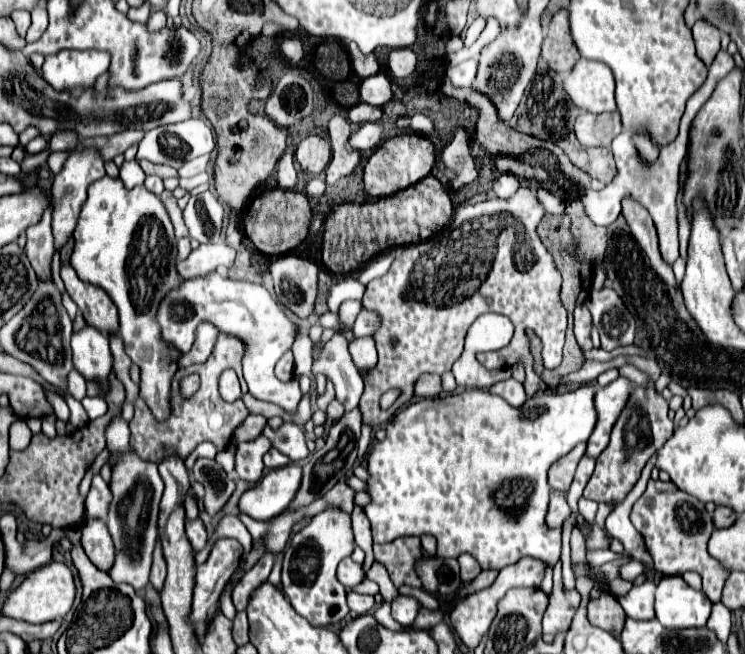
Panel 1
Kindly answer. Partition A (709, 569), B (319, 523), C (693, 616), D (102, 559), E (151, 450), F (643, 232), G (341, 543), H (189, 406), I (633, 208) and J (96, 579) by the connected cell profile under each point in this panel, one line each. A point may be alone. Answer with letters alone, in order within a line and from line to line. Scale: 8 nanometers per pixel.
A
B G
C
D
E H
F I
J

